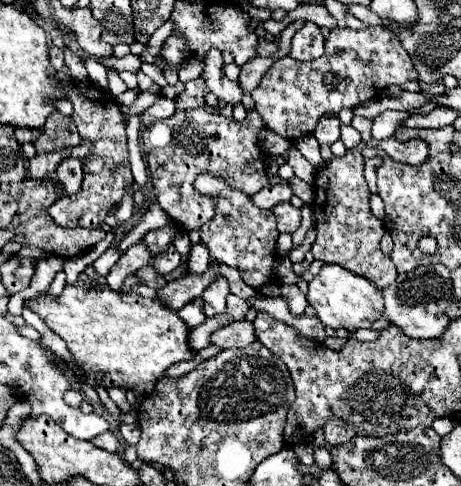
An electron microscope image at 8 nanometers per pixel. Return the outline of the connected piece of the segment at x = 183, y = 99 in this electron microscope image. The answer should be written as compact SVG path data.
M202 79L188 81L184 85L184 93L178 95L178 99L176 99L176 109L182 111L182 109L204 105L204 95L206 93L208 93L208 87L206 87L206 83Z

